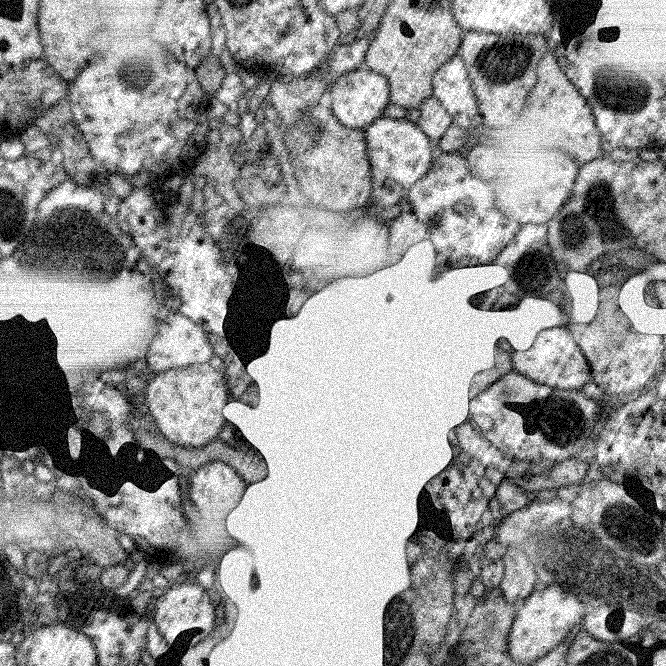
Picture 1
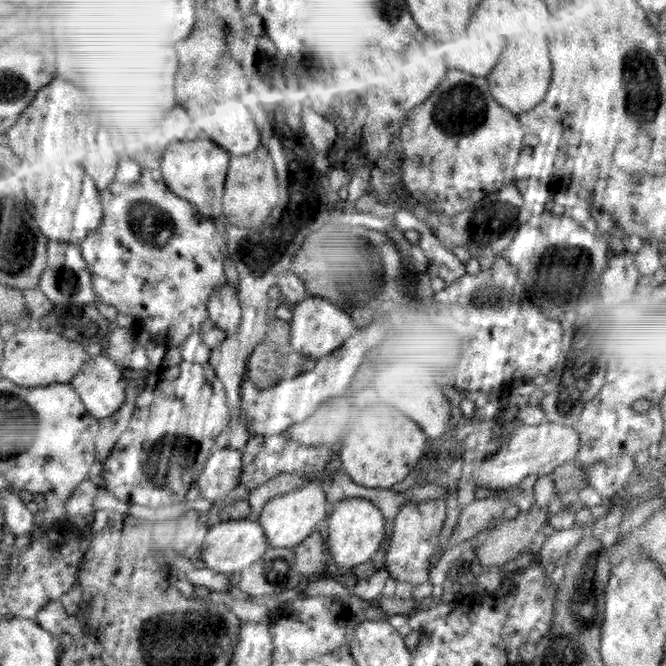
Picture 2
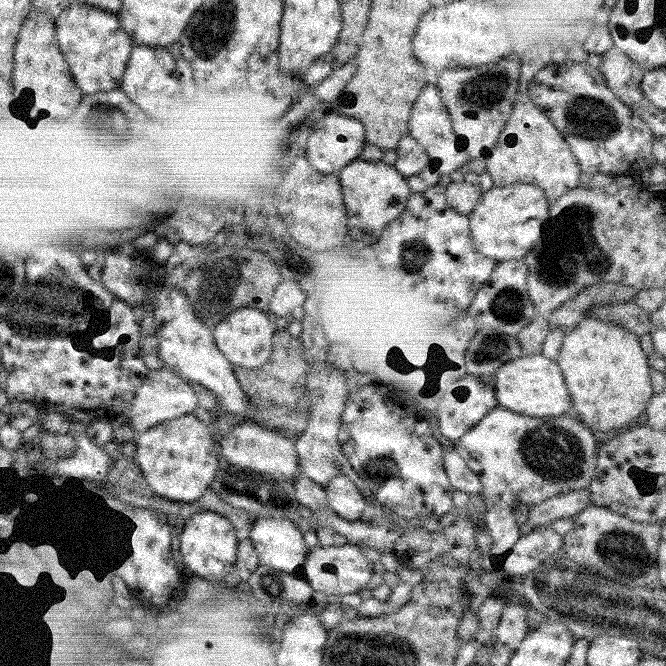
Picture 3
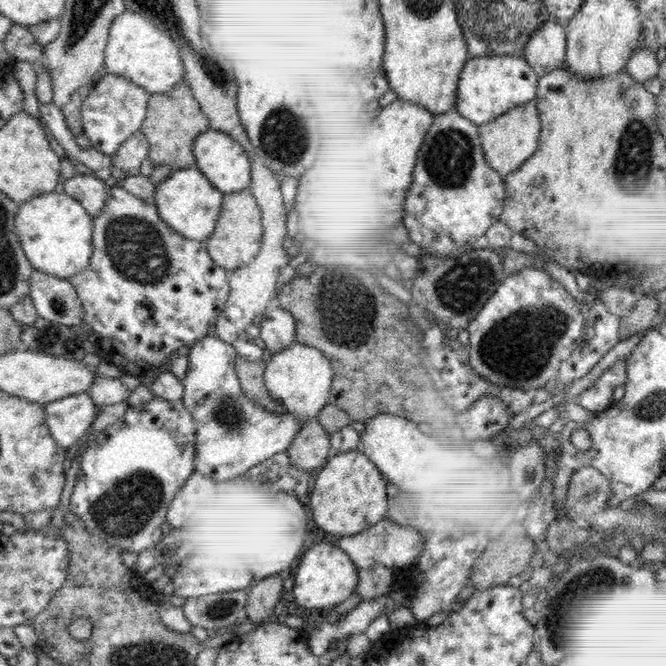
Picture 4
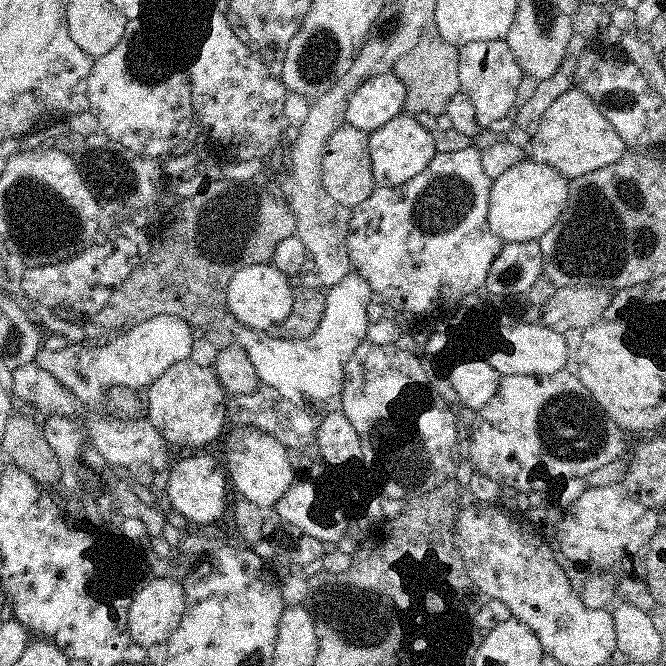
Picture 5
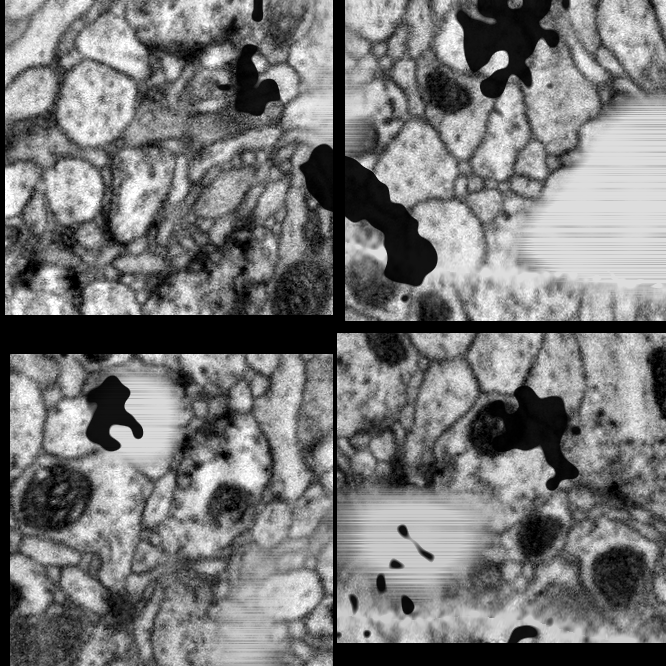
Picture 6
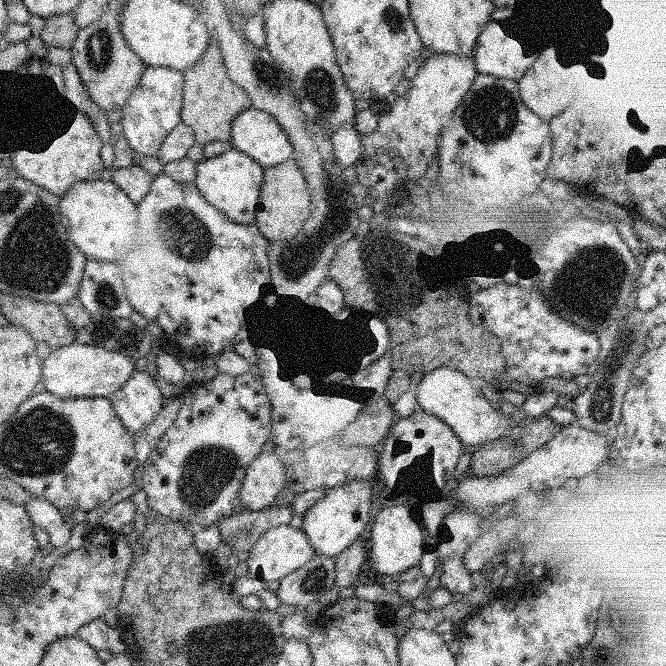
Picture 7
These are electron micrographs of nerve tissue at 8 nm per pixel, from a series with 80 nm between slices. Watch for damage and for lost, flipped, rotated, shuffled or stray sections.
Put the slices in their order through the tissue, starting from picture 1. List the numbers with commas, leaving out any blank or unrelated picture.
1, 3, 6, 2, 7, 5, 4

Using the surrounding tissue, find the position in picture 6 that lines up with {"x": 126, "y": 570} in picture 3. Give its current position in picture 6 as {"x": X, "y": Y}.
{"x": 154, "y": 208}

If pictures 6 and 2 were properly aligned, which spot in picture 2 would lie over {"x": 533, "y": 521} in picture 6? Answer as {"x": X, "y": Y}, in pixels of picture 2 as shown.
{"x": 487, "y": 204}

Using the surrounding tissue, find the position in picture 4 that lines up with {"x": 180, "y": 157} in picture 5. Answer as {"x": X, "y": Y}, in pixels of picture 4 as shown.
{"x": 399, "y": 250}

